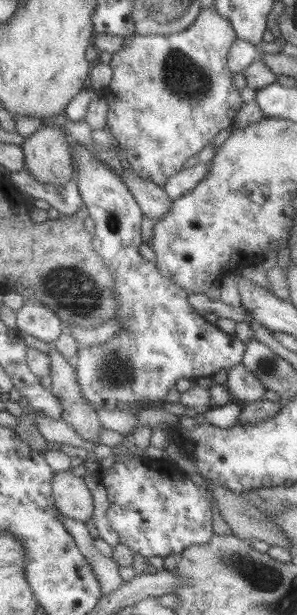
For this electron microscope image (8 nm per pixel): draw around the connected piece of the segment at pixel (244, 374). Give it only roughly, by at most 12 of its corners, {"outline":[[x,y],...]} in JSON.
{"outline":[[242,363],[223,386],[244,404],[265,399],[267,390]]}

